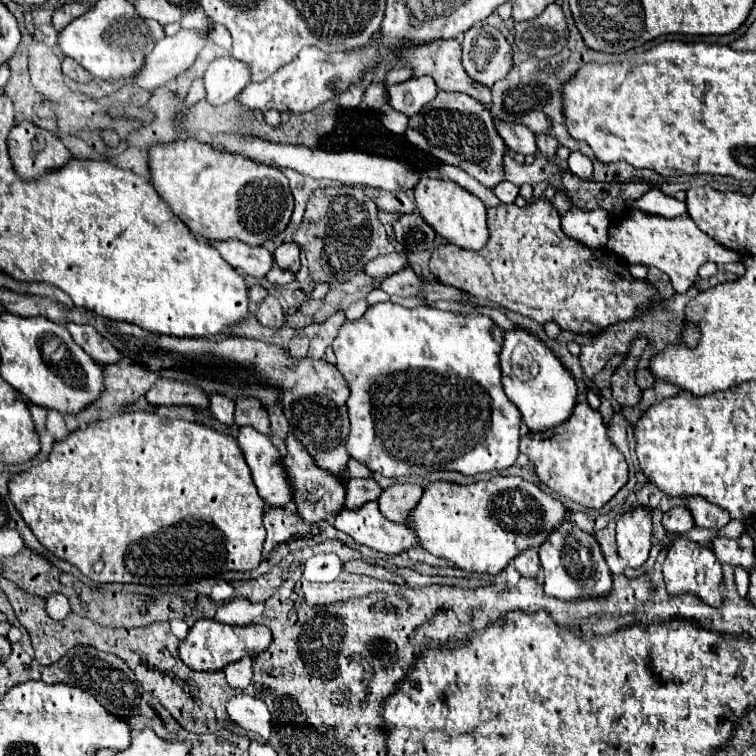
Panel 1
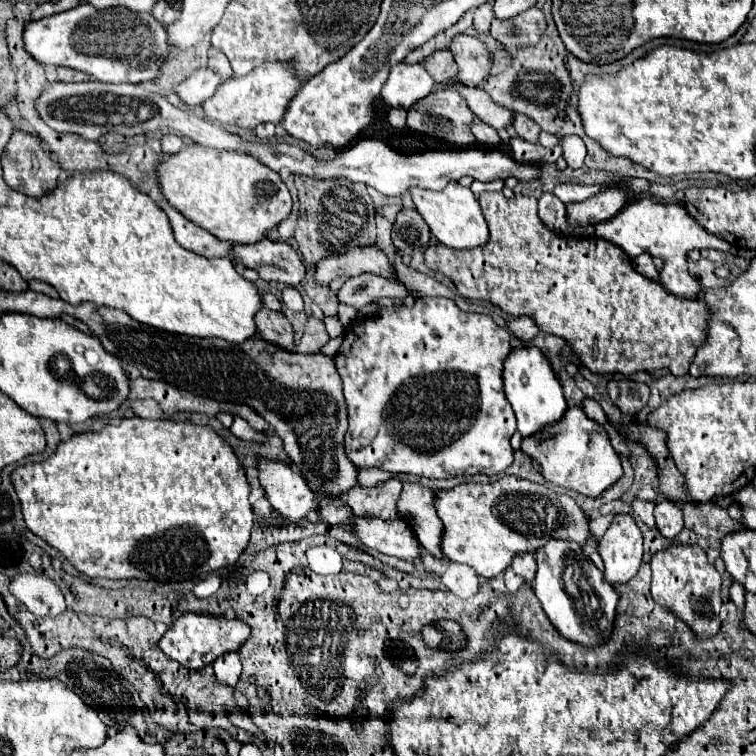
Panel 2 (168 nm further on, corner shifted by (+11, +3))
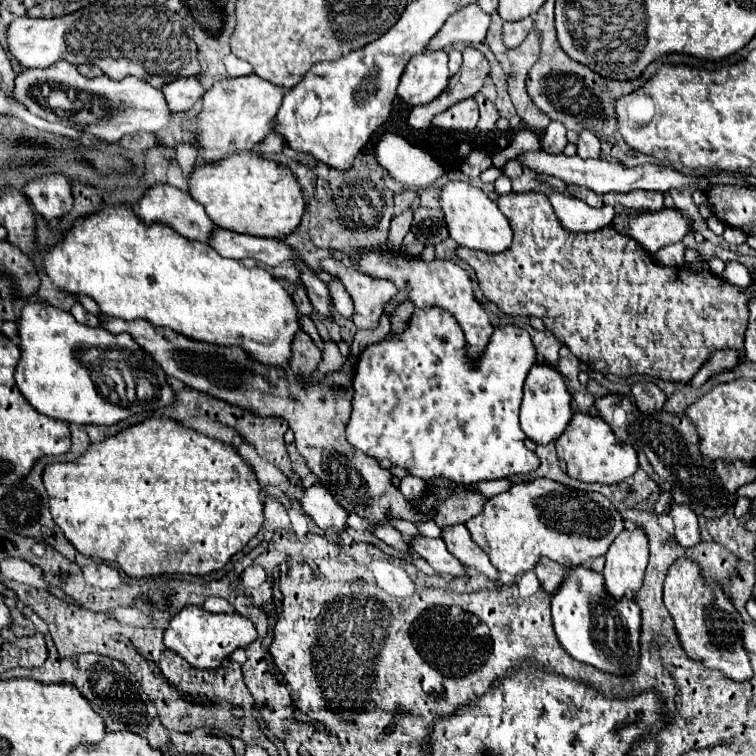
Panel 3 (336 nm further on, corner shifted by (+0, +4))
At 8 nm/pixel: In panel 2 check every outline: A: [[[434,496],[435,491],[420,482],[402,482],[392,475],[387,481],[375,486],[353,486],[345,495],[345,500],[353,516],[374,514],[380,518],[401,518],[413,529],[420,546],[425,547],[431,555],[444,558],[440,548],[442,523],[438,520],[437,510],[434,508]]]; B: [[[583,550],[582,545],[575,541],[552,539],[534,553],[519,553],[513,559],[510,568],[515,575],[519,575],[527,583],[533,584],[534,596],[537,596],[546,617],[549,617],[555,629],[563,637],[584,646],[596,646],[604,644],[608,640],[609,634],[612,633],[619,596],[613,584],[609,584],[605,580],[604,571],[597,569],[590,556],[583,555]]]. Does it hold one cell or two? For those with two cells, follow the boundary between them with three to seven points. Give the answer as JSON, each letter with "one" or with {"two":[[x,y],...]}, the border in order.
{"A":{"two":[[402,482],[395,502],[398,517]]},"B":{"two":[[534,553],[536,567],[533,583]]}}

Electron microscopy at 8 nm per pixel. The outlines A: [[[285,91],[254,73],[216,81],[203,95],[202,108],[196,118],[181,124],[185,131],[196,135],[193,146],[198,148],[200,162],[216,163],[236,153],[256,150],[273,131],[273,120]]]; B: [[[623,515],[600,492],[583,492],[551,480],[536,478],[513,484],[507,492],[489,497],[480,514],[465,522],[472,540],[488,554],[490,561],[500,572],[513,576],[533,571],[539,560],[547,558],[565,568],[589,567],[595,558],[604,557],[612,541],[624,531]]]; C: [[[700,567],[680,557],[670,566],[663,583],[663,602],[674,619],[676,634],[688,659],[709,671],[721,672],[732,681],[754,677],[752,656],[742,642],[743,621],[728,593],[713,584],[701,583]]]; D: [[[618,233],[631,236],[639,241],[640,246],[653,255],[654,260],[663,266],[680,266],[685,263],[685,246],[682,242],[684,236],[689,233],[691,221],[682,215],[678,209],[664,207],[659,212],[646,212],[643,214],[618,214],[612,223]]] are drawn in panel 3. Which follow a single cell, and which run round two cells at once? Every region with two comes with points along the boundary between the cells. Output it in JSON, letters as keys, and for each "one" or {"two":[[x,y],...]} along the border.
{"A":"one","B":"one","C":"one","D":{"two":[[681,241],[678,240],[672,244],[664,245],[653,255]]}}

